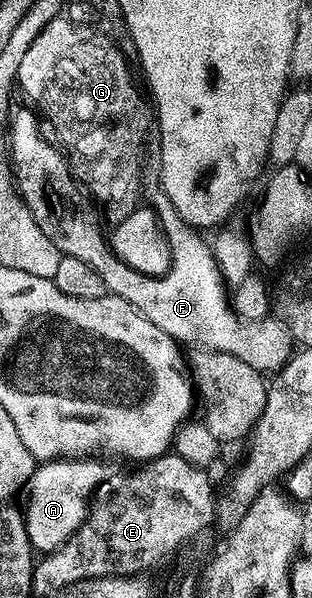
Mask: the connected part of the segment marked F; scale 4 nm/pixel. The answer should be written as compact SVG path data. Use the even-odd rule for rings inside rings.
M162 187L157 190L157 207L152 210L158 221L161 222L162 230L169 241L172 258L170 268L164 275L157 277L157 288L153 288L157 292L123 292L122 299L127 304L134 306L143 316L147 316L147 320L151 320L151 324L155 324L155 328L167 332L167 336L171 336L178 343L190 342L190 347L193 348L227 352L247 364L251 364L251 368L262 372L282 370L295 353L295 343L293 337L289 335L285 323L273 316L263 318L260 322L248 324L238 318L231 305L226 282L221 278L220 270L216 266L216 258L210 243L208 241L201 242L200 236L197 235L200 233L194 227L187 225L179 216L179 212L175 212L171 200L167 200L167 192L163 192Z

